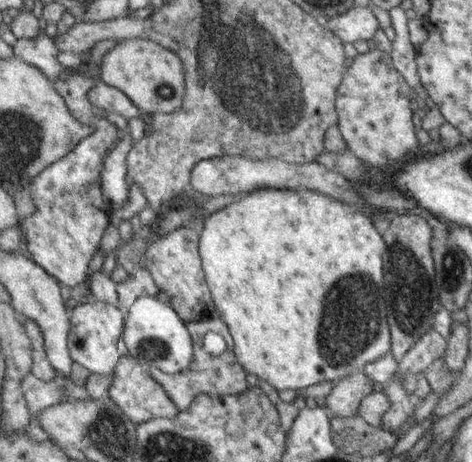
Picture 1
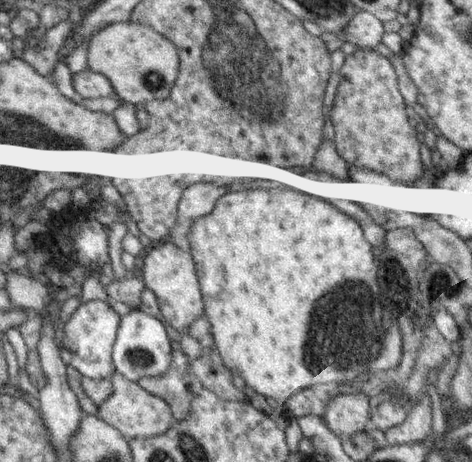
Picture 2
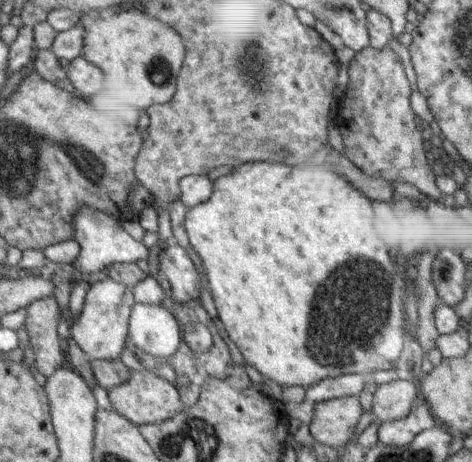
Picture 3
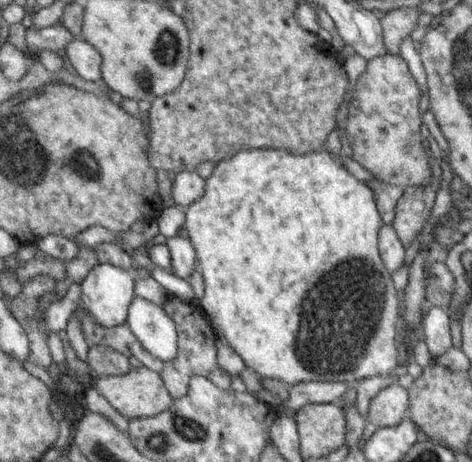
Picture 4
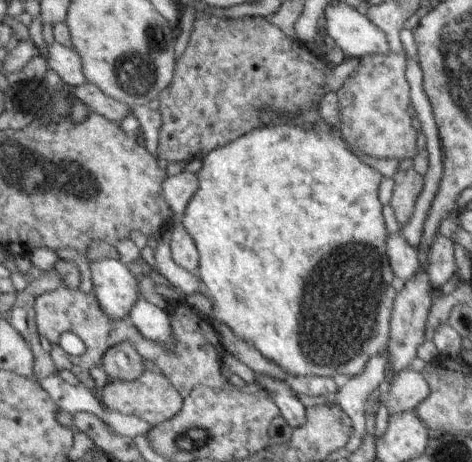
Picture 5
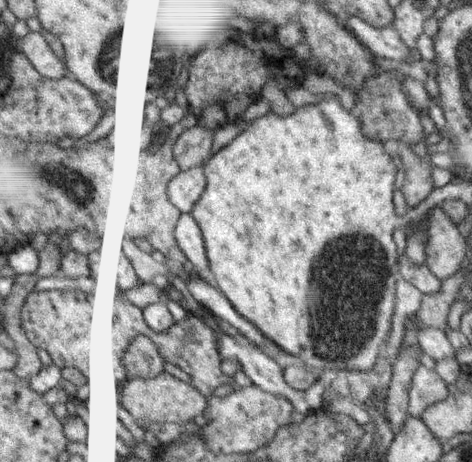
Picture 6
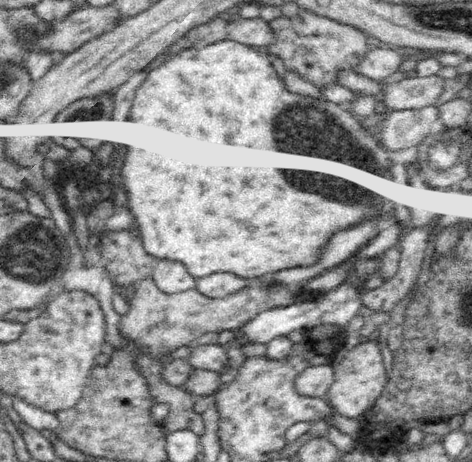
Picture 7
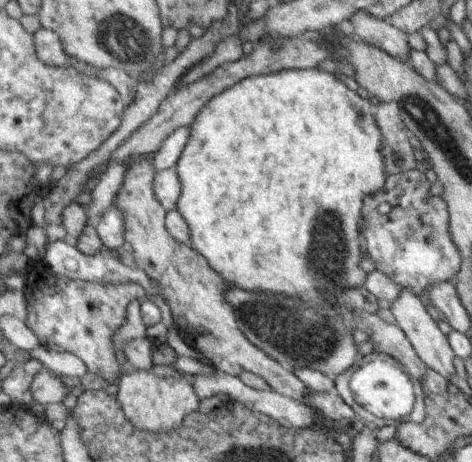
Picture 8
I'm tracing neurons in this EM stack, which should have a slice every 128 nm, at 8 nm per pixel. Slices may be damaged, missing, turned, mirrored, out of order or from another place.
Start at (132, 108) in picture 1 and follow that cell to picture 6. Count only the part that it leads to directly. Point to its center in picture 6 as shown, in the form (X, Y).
(34, 45)

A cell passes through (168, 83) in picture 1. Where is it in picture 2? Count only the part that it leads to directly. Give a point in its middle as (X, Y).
(143, 66)

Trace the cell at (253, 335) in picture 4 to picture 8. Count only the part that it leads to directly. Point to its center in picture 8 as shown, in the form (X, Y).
(274, 178)

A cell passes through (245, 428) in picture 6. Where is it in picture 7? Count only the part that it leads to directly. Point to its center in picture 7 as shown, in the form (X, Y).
(414, 243)

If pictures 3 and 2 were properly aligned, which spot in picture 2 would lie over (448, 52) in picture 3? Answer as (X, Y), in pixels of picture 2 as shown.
(442, 53)

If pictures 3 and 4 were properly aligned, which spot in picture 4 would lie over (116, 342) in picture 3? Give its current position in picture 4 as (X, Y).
(110, 335)

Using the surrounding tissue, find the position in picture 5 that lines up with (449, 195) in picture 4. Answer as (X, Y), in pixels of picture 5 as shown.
(446, 182)

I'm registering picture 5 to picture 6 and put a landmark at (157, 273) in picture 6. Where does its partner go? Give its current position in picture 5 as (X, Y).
(149, 272)

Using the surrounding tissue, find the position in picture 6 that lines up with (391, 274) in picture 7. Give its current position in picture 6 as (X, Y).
(275, 386)

